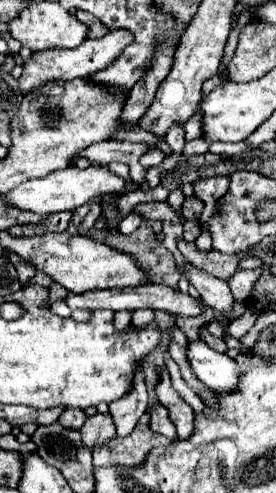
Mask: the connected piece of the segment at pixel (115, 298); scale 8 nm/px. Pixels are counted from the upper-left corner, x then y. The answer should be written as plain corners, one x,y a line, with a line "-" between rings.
142,284
142,286
134,286
134,288
122,288
122,290
98,290
98,292
82,292
82,294
72,294
68,292
68,296
64,298
64,302
72,308
72,310
112,310
112,312
120,312
120,310
138,310
138,308
160,308
160,310
168,310
172,314
182,314
182,316
198,316
202,312
200,308
200,300
192,298
190,294
184,292
176,292
168,286
160,286
160,284

